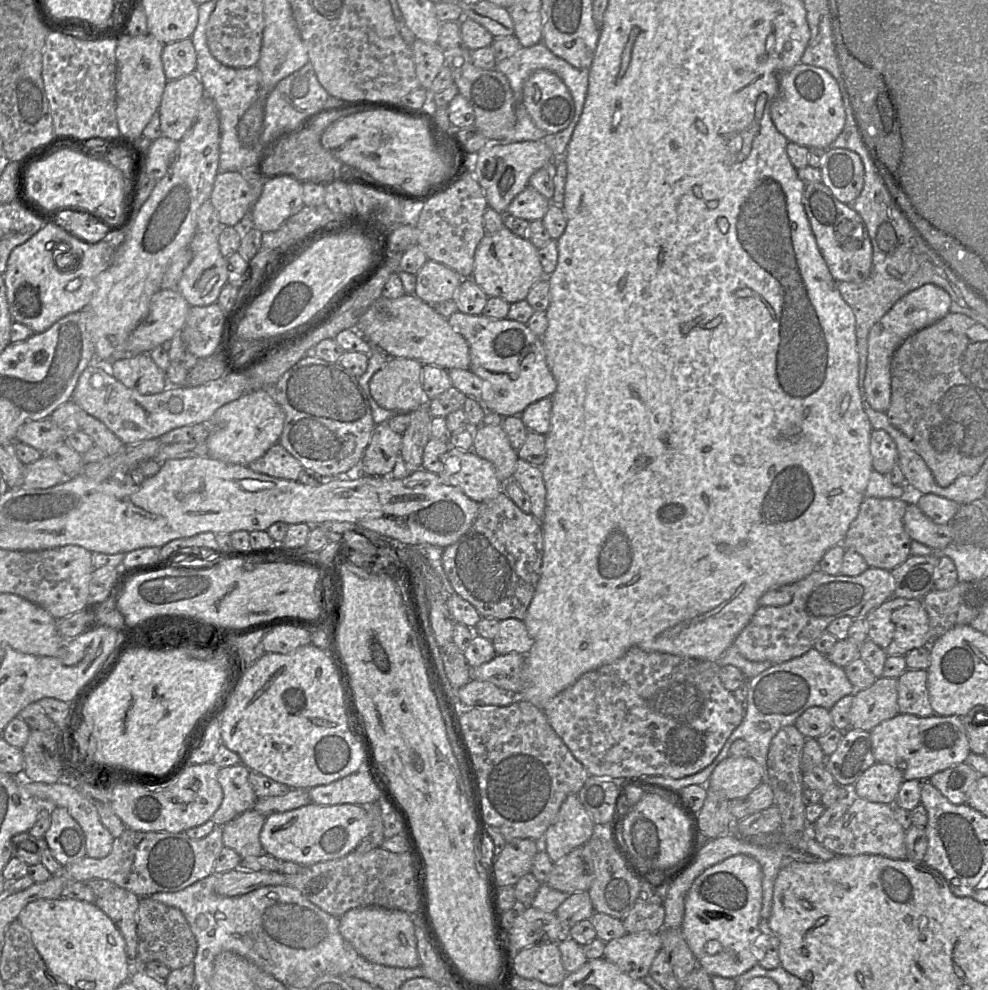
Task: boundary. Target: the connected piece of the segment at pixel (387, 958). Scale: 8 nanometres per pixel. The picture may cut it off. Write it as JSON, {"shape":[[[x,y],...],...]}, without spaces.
{"shape":[[[380,906],[348,910],[339,918],[339,932],[366,960],[391,967],[414,968],[420,965],[412,915]]]}

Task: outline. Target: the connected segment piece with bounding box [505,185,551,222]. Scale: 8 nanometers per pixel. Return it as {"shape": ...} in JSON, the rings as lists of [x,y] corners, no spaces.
{"shape":[[[528,185],[511,201],[505,214],[527,220],[528,222],[541,221],[550,204],[550,200],[547,200]]]}

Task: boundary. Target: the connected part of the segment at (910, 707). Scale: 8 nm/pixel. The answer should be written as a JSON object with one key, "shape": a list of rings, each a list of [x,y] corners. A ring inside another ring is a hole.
{"shape":[[[906,669],[898,678],[898,711],[927,717],[934,714],[929,701],[927,670]]]}

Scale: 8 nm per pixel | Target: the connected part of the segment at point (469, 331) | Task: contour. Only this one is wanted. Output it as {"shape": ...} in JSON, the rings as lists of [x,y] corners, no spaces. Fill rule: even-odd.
{"shape":[[[456,311],[448,319],[449,324],[461,334],[469,346],[469,370],[483,380],[481,400],[487,412],[501,416],[520,415],[530,404],[551,397],[557,387],[546,363],[542,339],[537,337],[526,324],[508,318],[491,319],[480,315],[469,315]]]}

